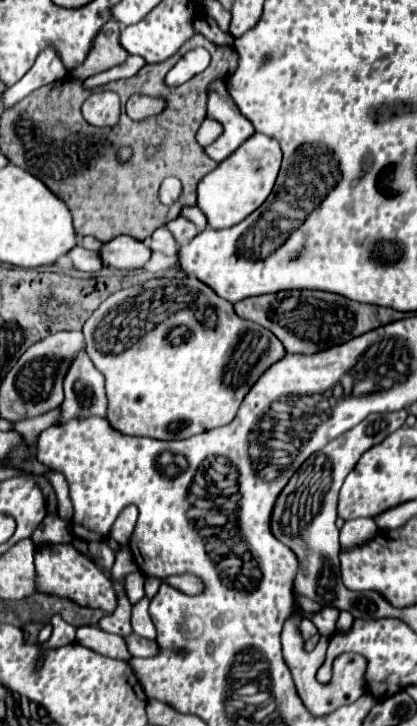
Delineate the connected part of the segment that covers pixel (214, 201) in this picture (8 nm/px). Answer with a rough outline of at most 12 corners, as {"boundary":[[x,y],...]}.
{"boundary":[[253,133],[197,185],[207,227],[233,227],[271,193],[273,137]]}

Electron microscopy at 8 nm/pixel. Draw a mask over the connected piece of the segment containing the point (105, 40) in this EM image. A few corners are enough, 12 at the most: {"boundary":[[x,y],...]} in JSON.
{"boundary":[[107,21],[83,65],[69,71],[87,79],[121,65],[129,53],[119,45],[121,27]]}

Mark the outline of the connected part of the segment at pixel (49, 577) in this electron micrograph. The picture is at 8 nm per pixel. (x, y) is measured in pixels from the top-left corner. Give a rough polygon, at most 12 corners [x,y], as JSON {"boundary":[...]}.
{"boundary":[[71,543],[35,551],[37,593],[115,611],[109,577]]}

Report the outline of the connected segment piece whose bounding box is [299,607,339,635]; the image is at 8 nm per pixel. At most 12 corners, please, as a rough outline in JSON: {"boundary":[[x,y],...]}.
{"boundary":[[325,607],[317,613],[299,611],[321,635],[335,631],[339,611]]}

